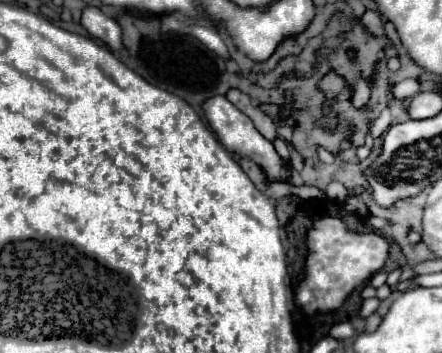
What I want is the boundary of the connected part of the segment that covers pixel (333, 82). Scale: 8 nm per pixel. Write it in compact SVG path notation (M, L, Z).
M334 73L326 75L326 77L320 81L320 89L322 89L322 91L326 93L326 97L330 97L330 99L336 99L336 97L348 99L348 97L350 97L350 91L346 89L344 81L342 81L338 75L334 75Z

